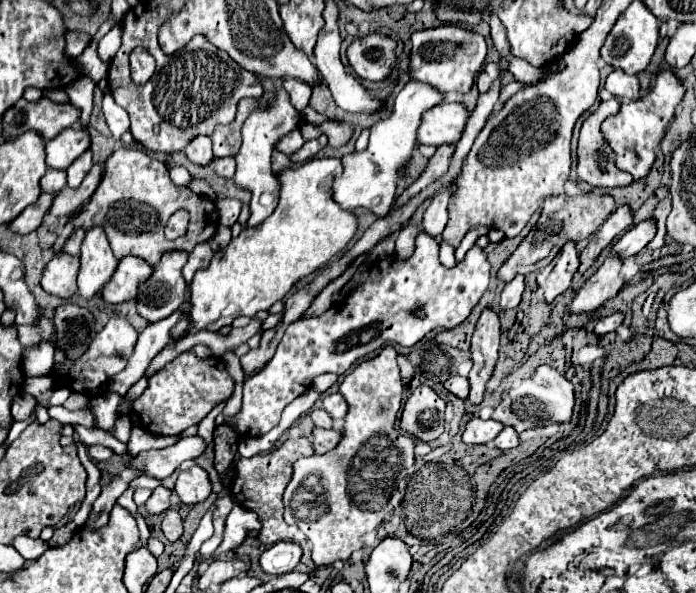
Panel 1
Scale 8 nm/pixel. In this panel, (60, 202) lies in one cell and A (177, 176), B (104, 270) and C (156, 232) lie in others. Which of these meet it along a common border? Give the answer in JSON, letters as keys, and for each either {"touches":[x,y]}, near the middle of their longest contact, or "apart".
{"A":"apart","B":"apart","C":{"touches":[98,184]}}

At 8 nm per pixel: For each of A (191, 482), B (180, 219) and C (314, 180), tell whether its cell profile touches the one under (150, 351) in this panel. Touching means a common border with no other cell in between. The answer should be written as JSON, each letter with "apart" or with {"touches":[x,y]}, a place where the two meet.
{"A":"apart","B":"apart","C":{"touches":[177,322]}}

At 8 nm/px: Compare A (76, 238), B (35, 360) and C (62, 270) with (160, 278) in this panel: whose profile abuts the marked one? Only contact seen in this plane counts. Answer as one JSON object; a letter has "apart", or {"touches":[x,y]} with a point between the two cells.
{"A":"apart","B":"apart","C":"apart"}

